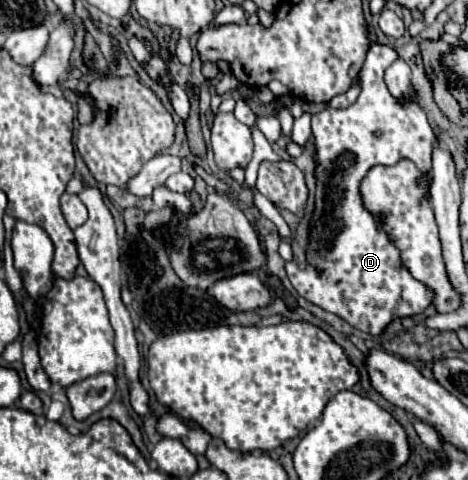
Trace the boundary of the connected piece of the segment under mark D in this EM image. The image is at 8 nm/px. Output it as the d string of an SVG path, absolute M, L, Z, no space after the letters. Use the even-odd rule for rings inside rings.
M372 44L366 56L366 62L360 70L362 92L358 100L344 110L326 108L312 116L312 136L316 144L318 166L316 166L316 210L310 222L310 244L306 252L308 266L300 268L296 262L286 262L288 278L302 298L310 300L312 304L332 314L338 314L340 318L350 322L354 328L370 336L378 336L392 318L420 314L432 302L432 292L422 282L416 282L412 274L408 274L408 270L404 270L396 246L388 242L388 236L380 236L380 220L378 216L364 210L360 202L360 190L358 190L364 174L376 164L392 166L400 158L408 158L408 160L414 160L414 164L426 174L432 168L430 154L432 154L432 148L438 144L438 138L432 132L426 114L416 102L400 104L398 100L394 100L384 82L384 70L396 58L398 54L394 48L384 46L384 44ZM376 130L380 130L382 136L376 136Z

